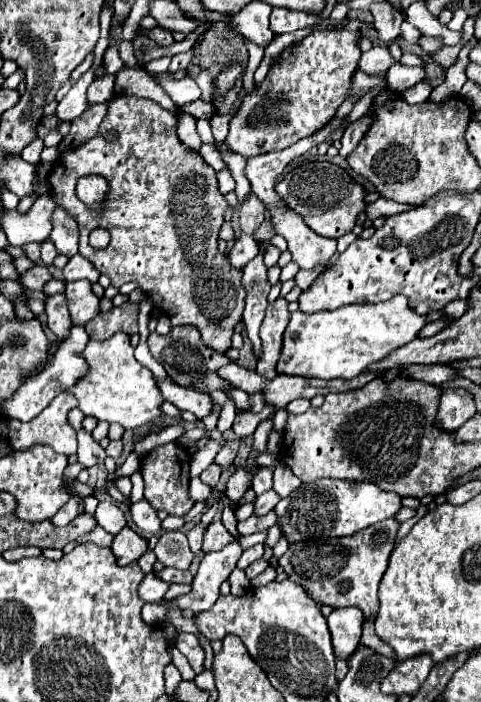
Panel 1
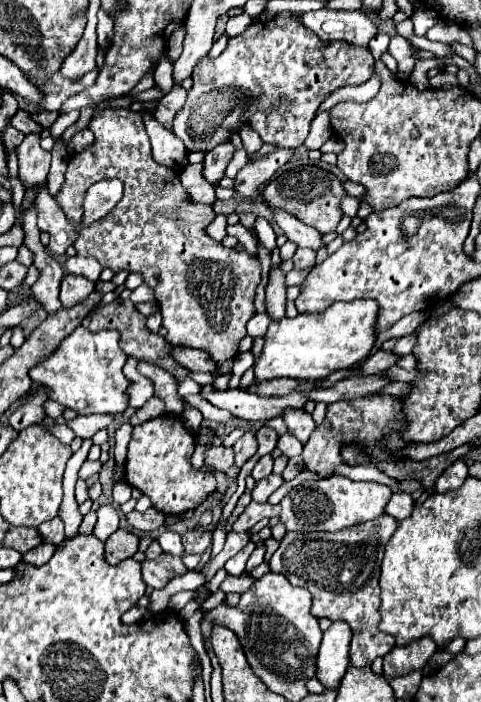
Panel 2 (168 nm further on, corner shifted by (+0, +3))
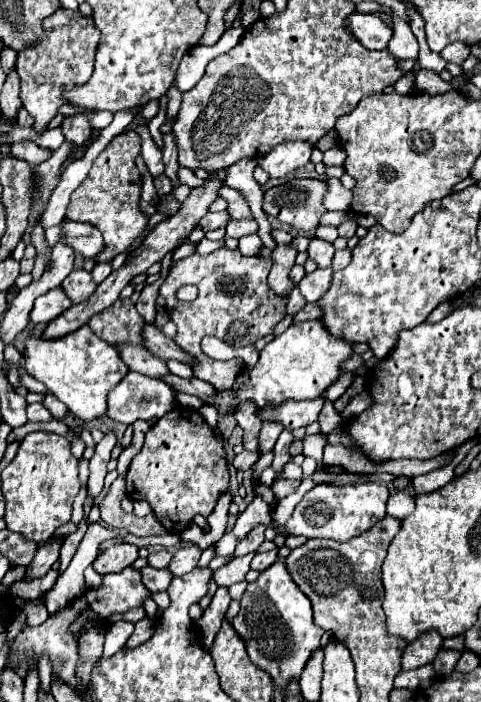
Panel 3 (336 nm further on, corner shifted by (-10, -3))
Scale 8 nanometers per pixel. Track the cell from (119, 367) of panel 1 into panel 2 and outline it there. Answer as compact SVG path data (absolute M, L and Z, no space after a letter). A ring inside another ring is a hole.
M80 326L62 340L48 360L30 370L30 378L48 386L52 400L78 414L124 414L128 410L128 388L132 386L122 372L126 360L118 330L90 332Z

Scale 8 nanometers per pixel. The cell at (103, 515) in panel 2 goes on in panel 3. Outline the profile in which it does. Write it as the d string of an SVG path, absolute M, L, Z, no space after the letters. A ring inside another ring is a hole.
M92 565L88 566L84 571L85 584L89 589L98 588L103 580L103 576L98 574L94 569L92 569Z

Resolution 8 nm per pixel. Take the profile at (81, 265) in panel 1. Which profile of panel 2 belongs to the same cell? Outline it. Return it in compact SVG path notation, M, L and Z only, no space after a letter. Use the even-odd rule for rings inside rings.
M82 256L66 258L64 268L68 270L68 274L84 276L84 278L88 278L92 282L96 282L100 278L100 272L102 272L102 266L94 258L82 258Z

